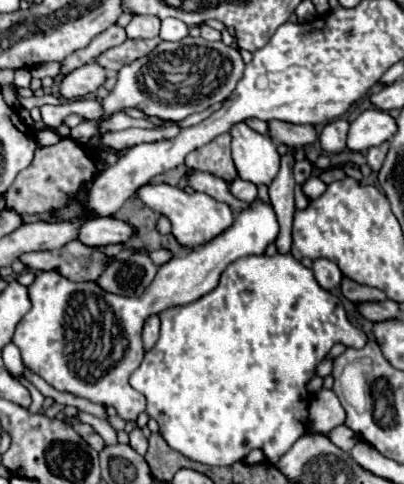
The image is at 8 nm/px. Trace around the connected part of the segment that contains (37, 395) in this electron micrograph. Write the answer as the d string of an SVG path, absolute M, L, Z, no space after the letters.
M19 376L18 380L30 391L32 404L29 406L28 410L31 413L40 412L45 397L24 376Z

